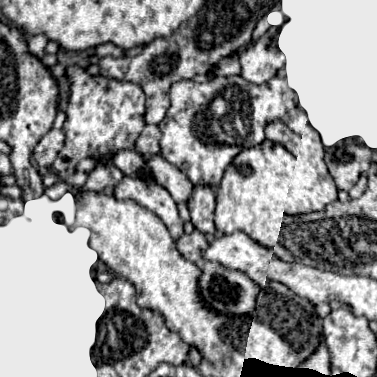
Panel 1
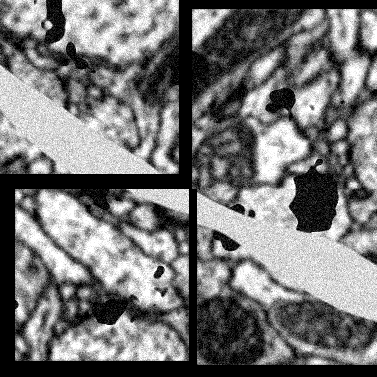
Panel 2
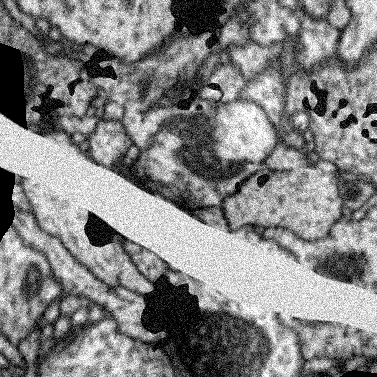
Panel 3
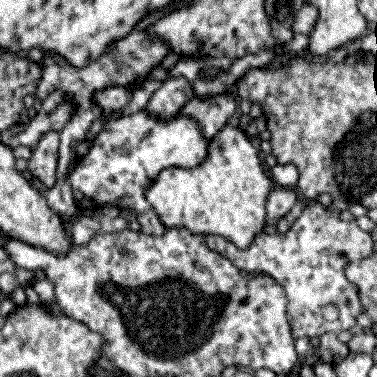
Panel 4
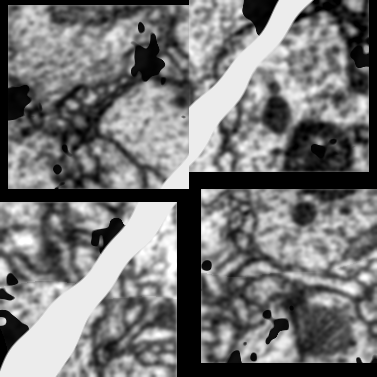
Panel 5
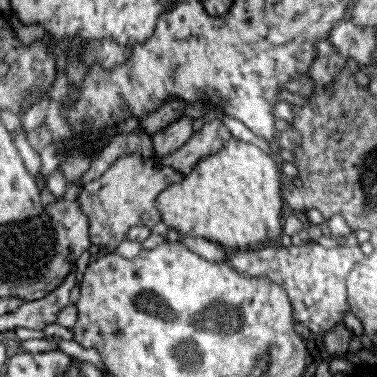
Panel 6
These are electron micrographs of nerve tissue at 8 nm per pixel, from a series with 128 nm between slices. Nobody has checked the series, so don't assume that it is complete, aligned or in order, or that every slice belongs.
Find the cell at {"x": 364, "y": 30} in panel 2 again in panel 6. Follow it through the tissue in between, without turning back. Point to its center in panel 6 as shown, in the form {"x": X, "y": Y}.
{"x": 364, "y": 44}

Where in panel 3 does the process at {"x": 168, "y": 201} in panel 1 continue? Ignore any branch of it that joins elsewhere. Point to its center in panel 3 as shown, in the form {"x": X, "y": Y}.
{"x": 150, "y": 264}

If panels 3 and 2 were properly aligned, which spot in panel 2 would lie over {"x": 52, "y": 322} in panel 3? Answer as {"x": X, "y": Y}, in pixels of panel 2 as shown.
{"x": 58, "y": 311}

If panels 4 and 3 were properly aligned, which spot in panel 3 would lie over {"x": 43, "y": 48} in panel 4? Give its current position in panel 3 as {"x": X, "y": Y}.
{"x": 102, "y": 39}

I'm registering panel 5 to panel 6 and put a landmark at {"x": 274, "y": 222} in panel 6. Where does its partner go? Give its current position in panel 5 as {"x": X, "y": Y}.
{"x": 171, "y": 93}

